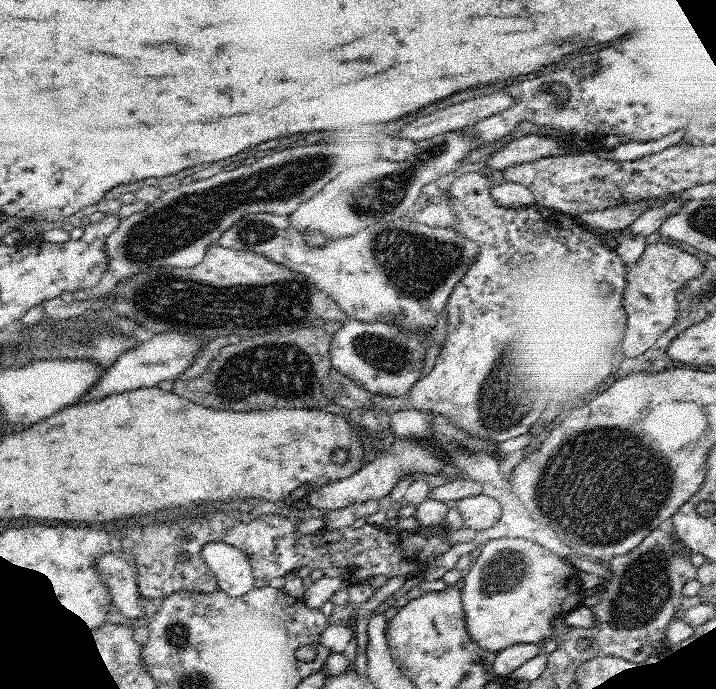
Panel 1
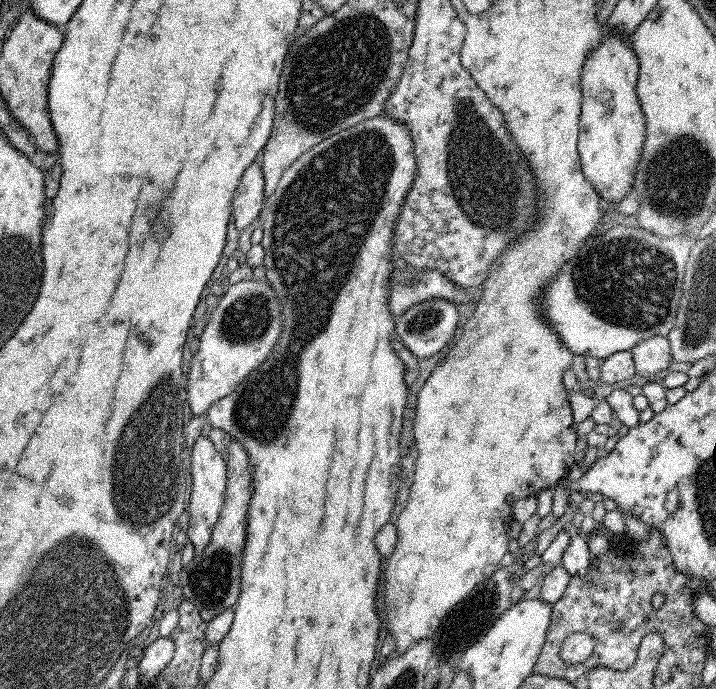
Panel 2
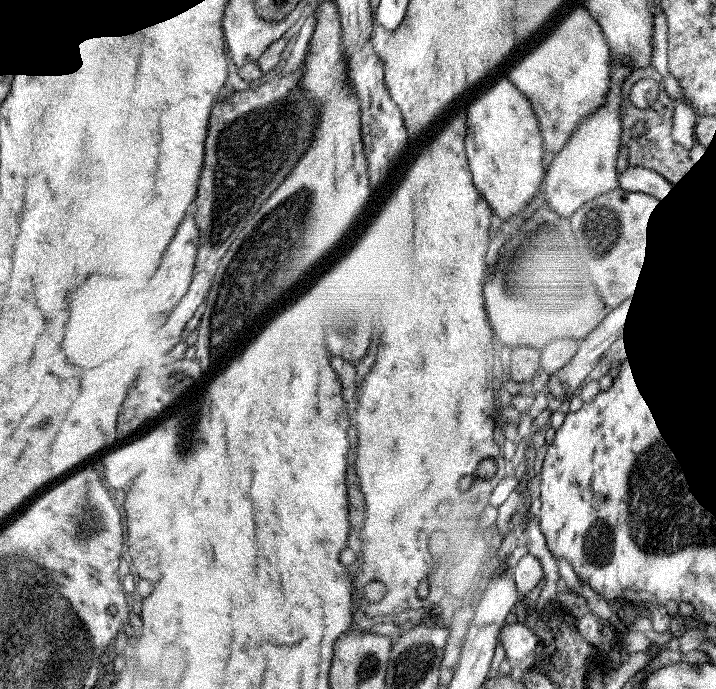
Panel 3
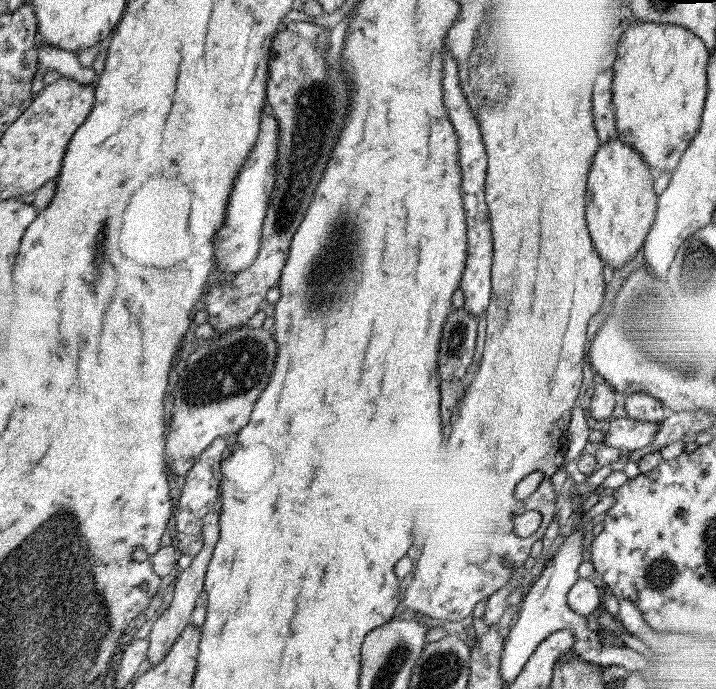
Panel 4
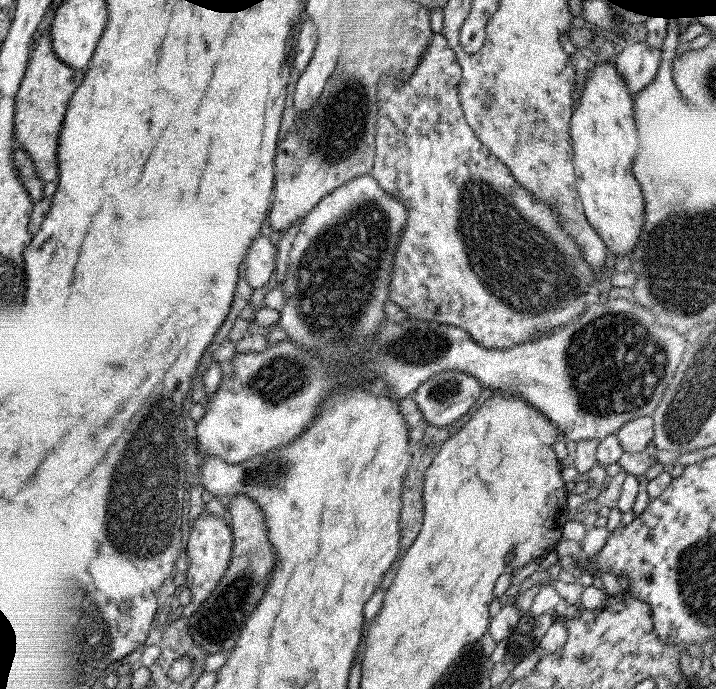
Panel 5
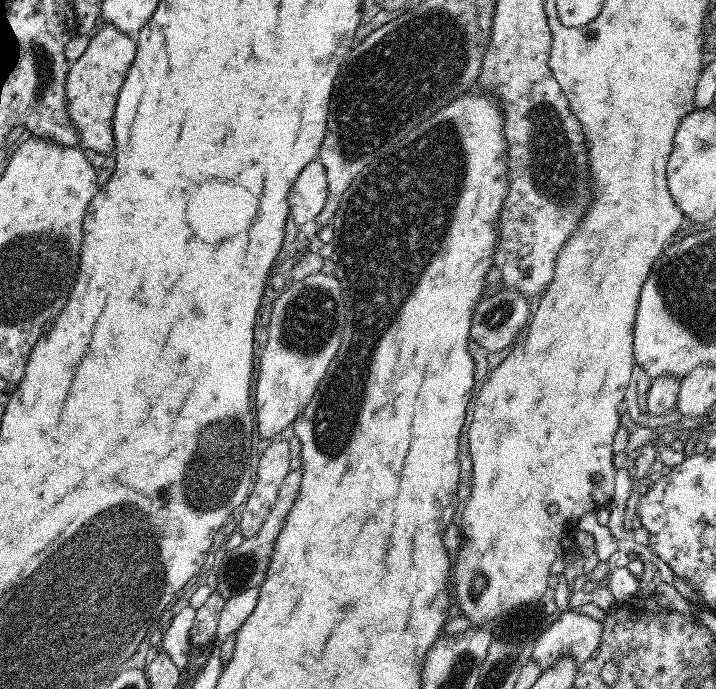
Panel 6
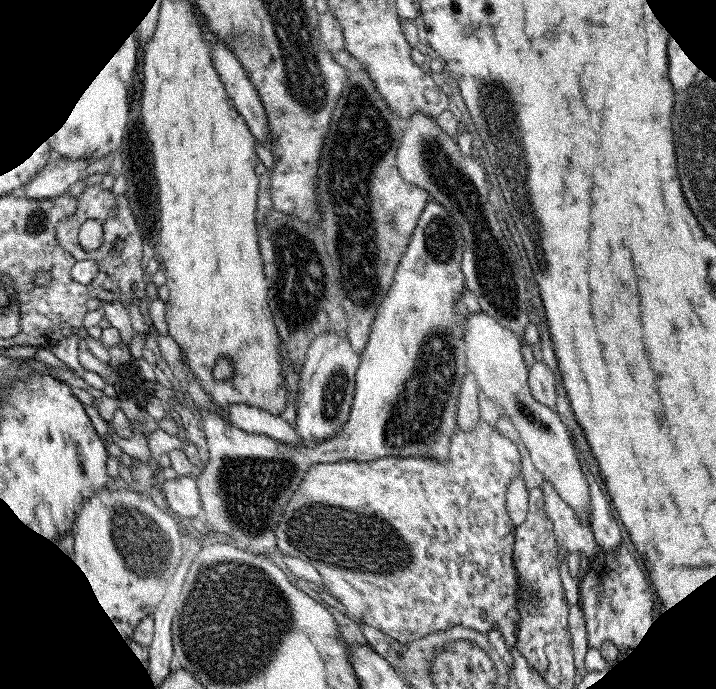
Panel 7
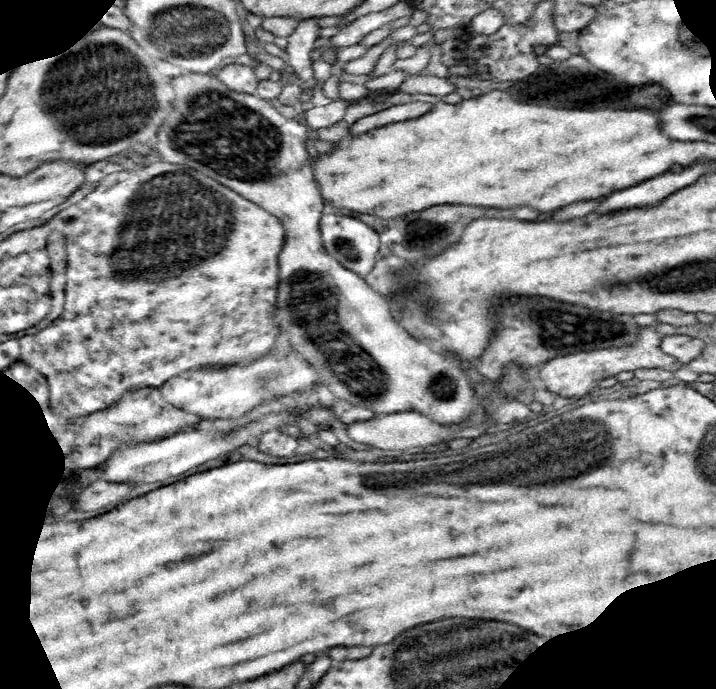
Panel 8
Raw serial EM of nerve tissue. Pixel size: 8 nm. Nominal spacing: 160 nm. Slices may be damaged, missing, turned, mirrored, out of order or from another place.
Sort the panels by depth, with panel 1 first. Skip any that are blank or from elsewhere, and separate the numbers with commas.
1, 7, 8, 5, 2, 6, 3, 4

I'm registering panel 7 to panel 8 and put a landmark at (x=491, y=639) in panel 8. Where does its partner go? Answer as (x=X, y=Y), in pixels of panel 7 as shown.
(x=691, y=137)

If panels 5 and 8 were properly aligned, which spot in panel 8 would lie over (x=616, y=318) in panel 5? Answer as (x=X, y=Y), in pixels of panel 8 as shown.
(x=167, y=135)

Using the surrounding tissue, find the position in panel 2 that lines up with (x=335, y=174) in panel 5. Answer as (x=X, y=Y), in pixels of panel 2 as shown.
(x=333, y=118)

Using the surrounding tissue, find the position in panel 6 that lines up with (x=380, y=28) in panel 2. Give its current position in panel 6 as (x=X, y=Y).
(x=452, y=26)

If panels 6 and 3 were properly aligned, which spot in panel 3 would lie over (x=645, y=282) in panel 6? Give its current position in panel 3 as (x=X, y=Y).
(x=472, y=278)

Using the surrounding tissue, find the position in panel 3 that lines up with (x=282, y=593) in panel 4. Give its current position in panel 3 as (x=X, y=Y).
(x=237, y=603)

